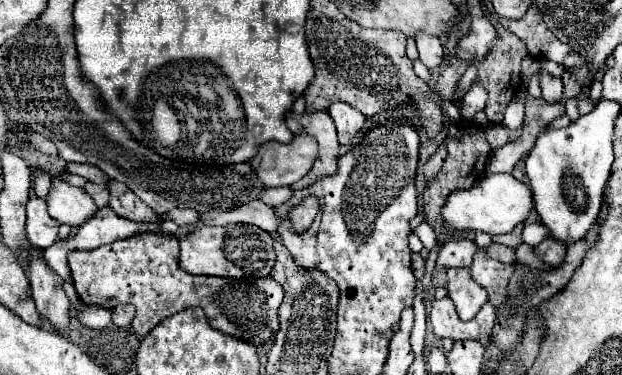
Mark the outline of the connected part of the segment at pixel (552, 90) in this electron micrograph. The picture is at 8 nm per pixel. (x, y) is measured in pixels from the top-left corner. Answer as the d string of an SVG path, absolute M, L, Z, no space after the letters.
M541 70L539 72L539 78L541 78L541 90L543 90L543 98L551 104L559 102L561 96L563 96L563 84L559 78L553 78L547 70Z

